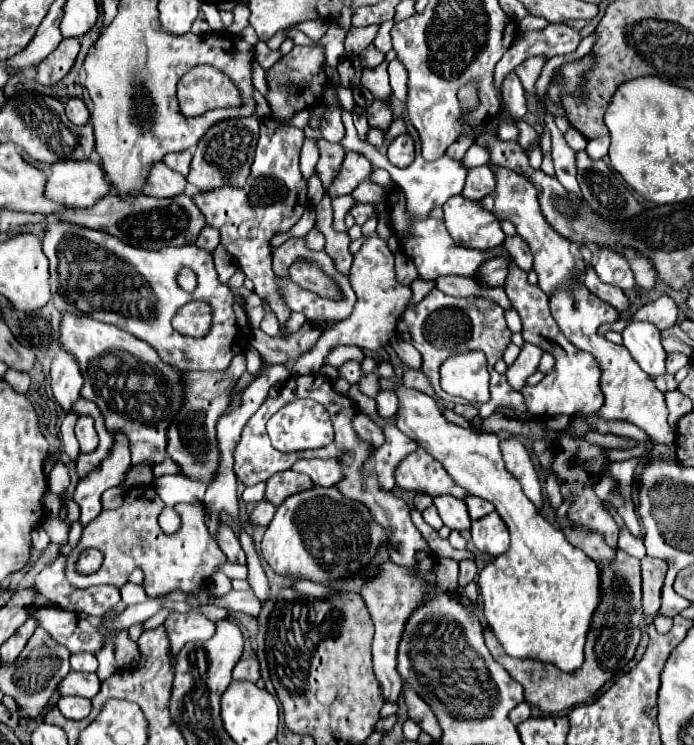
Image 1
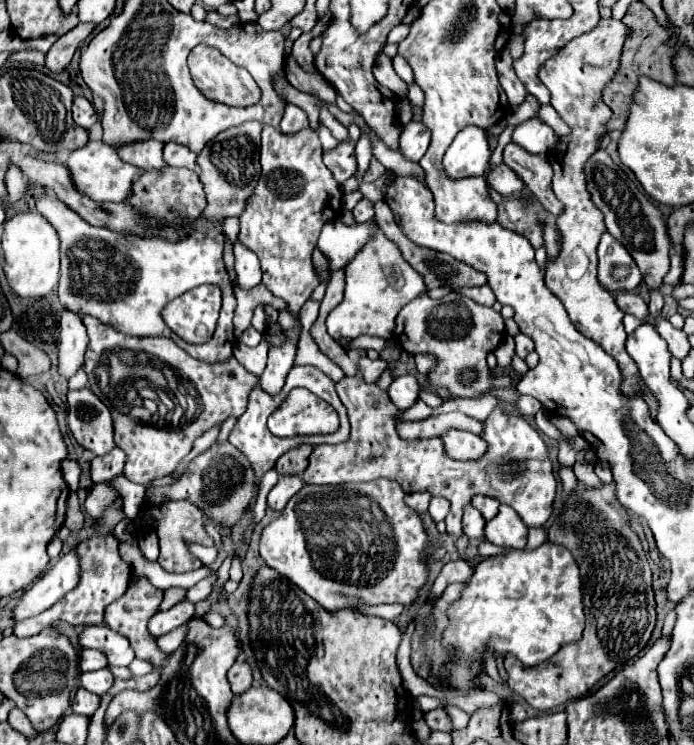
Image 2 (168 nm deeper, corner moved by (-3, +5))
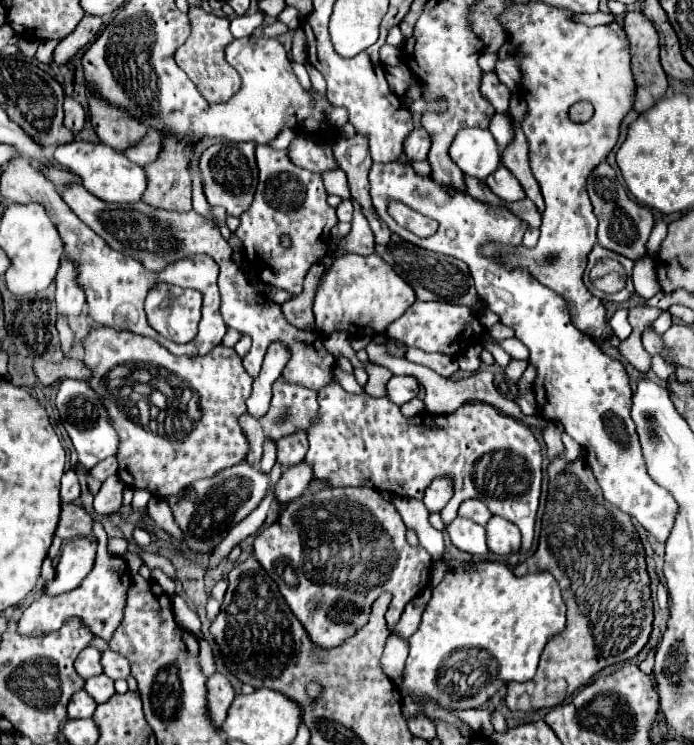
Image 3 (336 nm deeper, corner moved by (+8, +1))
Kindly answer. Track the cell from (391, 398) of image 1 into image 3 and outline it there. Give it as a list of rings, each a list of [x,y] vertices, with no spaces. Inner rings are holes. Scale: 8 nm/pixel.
[[[394,375],[388,381],[388,399],[396,405],[404,405],[418,395],[418,381],[412,375]]]

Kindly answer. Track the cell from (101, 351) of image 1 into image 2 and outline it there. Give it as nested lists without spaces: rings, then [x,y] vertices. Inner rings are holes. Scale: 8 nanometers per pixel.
[[[83,317],[89,335],[89,351],[85,353],[85,373],[89,377],[89,389],[111,409],[115,445],[127,453],[127,465],[123,475],[141,485],[149,485],[153,479],[169,475],[177,463],[191,451],[193,441],[207,429],[221,425],[229,415],[239,417],[247,409],[247,395],[259,383],[259,377],[249,373],[243,365],[231,357],[225,363],[205,363],[189,357],[181,347],[177,347],[167,337],[129,337],[109,325],[103,325],[95,317]],[[129,349],[133,353],[159,355],[159,373],[169,379],[165,389],[165,401],[157,399],[157,409],[147,411],[139,391],[129,385],[129,389],[117,389],[119,381],[113,379],[109,387],[101,387],[97,367],[103,353]]]

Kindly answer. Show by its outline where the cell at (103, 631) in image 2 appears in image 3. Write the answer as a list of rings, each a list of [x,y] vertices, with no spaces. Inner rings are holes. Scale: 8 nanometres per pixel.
[[[104,651],[102,653],[102,667],[104,667],[104,673],[110,679],[114,679],[114,681],[130,677],[128,661],[120,653],[116,653],[116,651]]]

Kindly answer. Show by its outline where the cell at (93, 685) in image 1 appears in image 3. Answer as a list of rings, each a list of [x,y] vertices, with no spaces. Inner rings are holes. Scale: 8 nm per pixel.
[[[98,675],[98,677],[90,677],[84,685],[84,689],[96,699],[96,703],[106,703],[114,693],[114,681],[108,675]]]

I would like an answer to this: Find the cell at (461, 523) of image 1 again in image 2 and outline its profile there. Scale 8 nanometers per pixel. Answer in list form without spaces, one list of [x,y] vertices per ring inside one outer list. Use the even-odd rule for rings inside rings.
[[[471,503],[465,505],[463,507],[463,531],[465,531],[465,535],[481,539],[483,537],[483,525],[485,525],[483,515],[479,515],[479,511]]]

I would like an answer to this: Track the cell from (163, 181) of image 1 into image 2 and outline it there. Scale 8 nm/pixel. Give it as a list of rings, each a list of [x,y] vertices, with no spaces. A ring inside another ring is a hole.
[[[159,141],[131,143],[131,145],[121,147],[117,153],[119,153],[119,157],[123,157],[123,161],[139,167],[141,171],[167,167],[167,163],[163,161],[163,143],[159,143]]]

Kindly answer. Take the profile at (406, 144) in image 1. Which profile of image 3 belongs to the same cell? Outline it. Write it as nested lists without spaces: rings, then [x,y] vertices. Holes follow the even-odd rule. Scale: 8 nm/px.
[[[414,129],[408,139],[404,141],[404,155],[410,161],[424,161],[428,157],[428,149],[430,149],[430,137],[426,129]]]

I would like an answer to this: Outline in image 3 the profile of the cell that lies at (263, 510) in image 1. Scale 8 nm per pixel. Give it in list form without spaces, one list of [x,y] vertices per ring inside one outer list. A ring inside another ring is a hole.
[[[298,463],[298,465],[286,467],[282,479],[276,485],[278,501],[286,503],[286,501],[300,497],[306,491],[306,487],[310,485],[310,481],[312,481],[312,469],[308,469],[308,465]]]

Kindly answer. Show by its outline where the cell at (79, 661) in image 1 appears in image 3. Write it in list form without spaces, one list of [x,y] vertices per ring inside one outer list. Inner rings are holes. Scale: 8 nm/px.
[[[86,647],[86,649],[78,655],[74,667],[76,667],[78,675],[84,677],[84,679],[96,677],[96,675],[104,673],[104,669],[102,669],[102,665],[100,665],[100,651],[98,651],[96,647]]]

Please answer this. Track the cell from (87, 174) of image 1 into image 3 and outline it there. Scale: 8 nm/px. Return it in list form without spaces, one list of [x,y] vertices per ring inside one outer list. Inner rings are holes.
[[[70,141],[66,145],[58,145],[54,151],[54,159],[72,169],[76,175],[82,177],[82,185],[102,201],[110,203],[136,203],[142,199],[146,189],[146,171],[144,167],[128,161],[122,153],[114,151],[104,143],[86,143],[86,141]]]

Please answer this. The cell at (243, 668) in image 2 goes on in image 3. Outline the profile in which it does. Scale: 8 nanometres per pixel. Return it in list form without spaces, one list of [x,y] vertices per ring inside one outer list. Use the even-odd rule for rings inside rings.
[[[214,673],[206,681],[206,697],[208,697],[208,717],[212,717],[212,725],[222,729],[228,707],[234,701],[234,689],[226,675]]]

